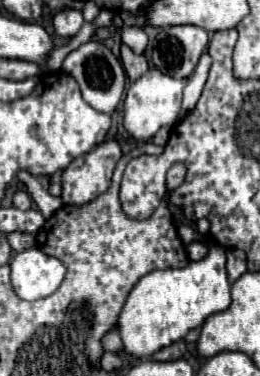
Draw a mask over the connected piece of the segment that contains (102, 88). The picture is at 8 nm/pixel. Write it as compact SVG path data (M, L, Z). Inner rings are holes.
M97 41L83 43L79 49L71 51L65 57L63 71L77 79L77 83L81 87L81 93L83 93L83 99L93 109L97 109L99 113L107 113L107 115L111 115L115 111L115 107L121 101L123 89L125 89L125 69L121 65L121 61L105 45L101 45Z

